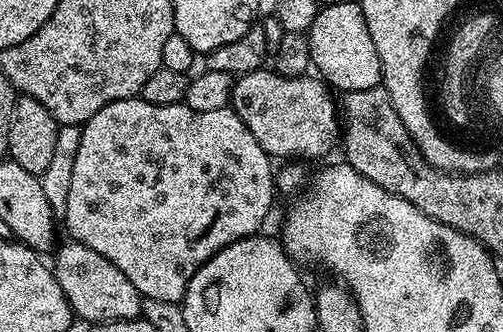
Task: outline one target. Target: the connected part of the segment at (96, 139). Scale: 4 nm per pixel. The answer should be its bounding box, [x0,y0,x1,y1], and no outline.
[64,96,275,303]

